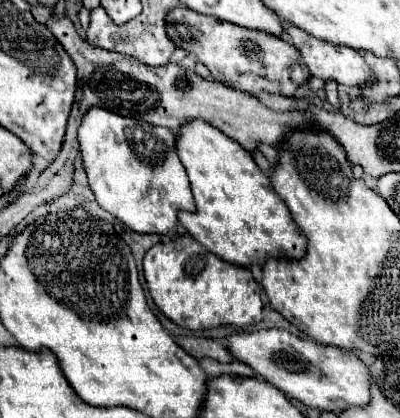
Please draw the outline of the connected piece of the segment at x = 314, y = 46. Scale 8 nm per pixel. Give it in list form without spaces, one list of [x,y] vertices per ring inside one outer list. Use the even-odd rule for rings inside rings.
[[[286,23],[284,25],[284,31],[288,33],[292,45],[300,51],[304,63],[308,65],[310,73],[314,77],[320,77],[322,81],[336,81],[336,83],[342,83],[342,85],[348,85],[348,87],[366,87],[366,85],[372,85],[376,83],[376,75],[372,73],[372,69],[364,63],[364,57],[356,51],[356,49],[350,49],[350,47],[342,47],[342,45],[332,45],[332,43],[326,43],[326,41],[320,41],[308,33],[304,33],[302,29]]]

